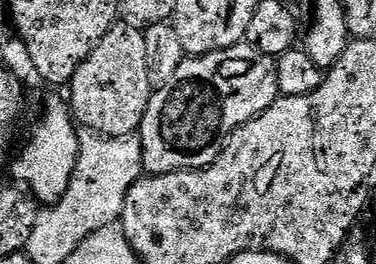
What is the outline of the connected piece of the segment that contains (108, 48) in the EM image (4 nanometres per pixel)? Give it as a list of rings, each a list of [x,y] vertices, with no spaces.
[[[115,23],[108,30],[76,67],[68,84],[68,108],[75,122],[83,130],[99,137],[137,134],[150,102],[152,86],[150,68],[146,62],[146,34],[137,24],[125,24]]]

